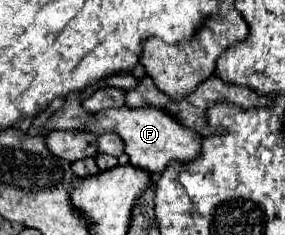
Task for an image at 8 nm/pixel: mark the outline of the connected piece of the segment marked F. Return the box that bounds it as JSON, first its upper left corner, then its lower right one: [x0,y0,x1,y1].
[89,107,203,175]

